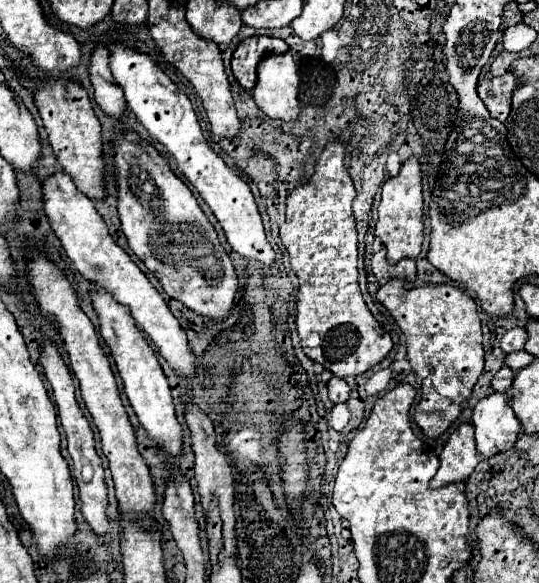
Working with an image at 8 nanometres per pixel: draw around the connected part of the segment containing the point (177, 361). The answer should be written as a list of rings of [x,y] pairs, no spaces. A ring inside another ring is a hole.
[[[57,171],[51,177],[47,177],[41,185],[43,191],[43,209],[45,215],[61,241],[67,257],[75,263],[75,269],[89,281],[95,281],[103,285],[119,303],[127,305],[131,309],[131,315],[135,317],[139,329],[147,333],[153,343],[159,347],[159,353],[167,359],[167,363],[187,381],[195,377],[195,365],[193,365],[193,353],[187,345],[187,335],[181,329],[179,321],[171,315],[165,299],[159,295],[159,291],[151,285],[151,281],[143,275],[143,271],[131,261],[131,257],[113,241],[113,237],[107,231],[107,225],[103,223],[101,215],[93,207],[93,201],[85,197],[73,183],[73,179],[65,171]]]

